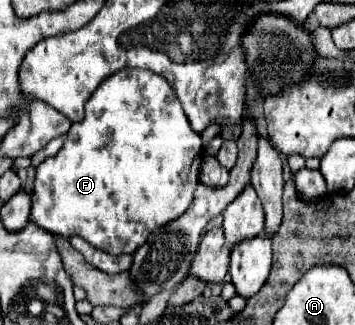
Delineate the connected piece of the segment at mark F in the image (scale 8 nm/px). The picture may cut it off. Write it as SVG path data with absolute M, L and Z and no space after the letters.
M124 68L96 88L86 102L86 118L72 124L62 150L36 168L30 218L52 234L82 236L94 248L118 256L134 254L150 232L166 226L190 208L194 188L198 186L200 162L200 134L190 128L170 84L150 70Z

